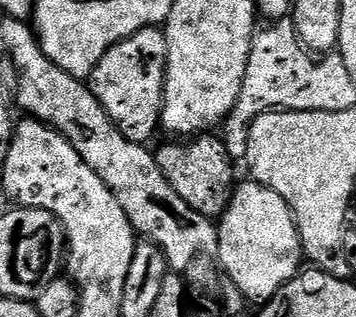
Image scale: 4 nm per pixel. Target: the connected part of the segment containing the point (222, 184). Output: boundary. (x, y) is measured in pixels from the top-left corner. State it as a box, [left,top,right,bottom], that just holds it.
[154,132,237,220]

